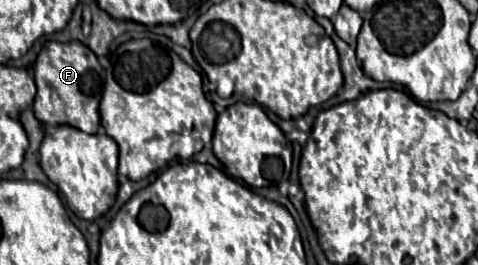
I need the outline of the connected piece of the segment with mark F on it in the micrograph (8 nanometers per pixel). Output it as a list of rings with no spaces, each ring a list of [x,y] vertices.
[[[50,41],[42,47],[36,63],[34,63],[34,79],[36,79],[36,99],[34,99],[34,113],[38,121],[48,125],[72,125],[84,133],[96,133],[100,127],[100,115],[98,115],[98,103],[102,95],[102,67],[96,59],[96,55],[80,41],[70,43],[56,43]]]

